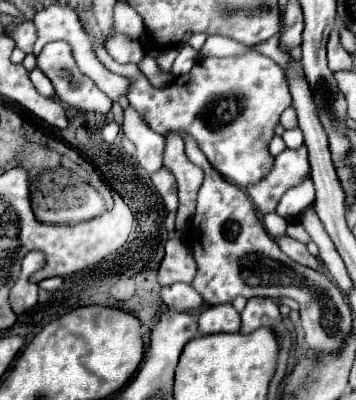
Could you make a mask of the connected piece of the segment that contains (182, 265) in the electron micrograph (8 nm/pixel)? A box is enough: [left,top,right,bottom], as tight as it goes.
[158,237,196,285]

